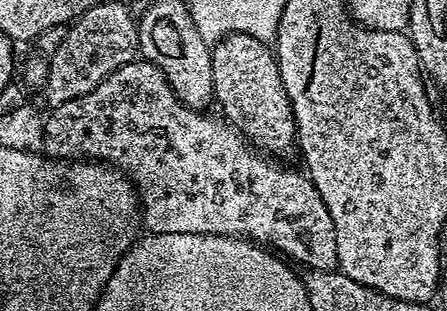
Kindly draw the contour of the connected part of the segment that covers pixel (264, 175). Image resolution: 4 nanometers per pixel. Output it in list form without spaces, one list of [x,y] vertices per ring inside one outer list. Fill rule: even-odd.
[[[133,61],[125,63],[114,73],[106,76],[98,86],[78,97],[74,101],[66,101],[62,106],[55,108],[51,112],[52,116],[47,116],[44,124],[44,138],[42,140],[42,151],[47,158],[53,161],[107,161],[113,168],[119,169],[130,180],[137,196],[139,206],[143,209],[144,219],[148,222],[148,231],[153,235],[223,235],[225,237],[244,237],[249,235],[252,239],[257,239],[260,243],[269,243],[272,247],[277,247],[281,251],[281,256],[289,255],[296,263],[301,263],[301,268],[310,270],[337,270],[336,261],[336,230],[334,221],[318,193],[318,189],[312,184],[312,180],[307,174],[290,171],[284,167],[279,167],[279,162],[257,153],[249,147],[243,139],[226,121],[206,119],[206,115],[197,111],[191,111],[184,107],[174,97],[168,82],[164,80],[164,75],[153,63],[147,61]]]

